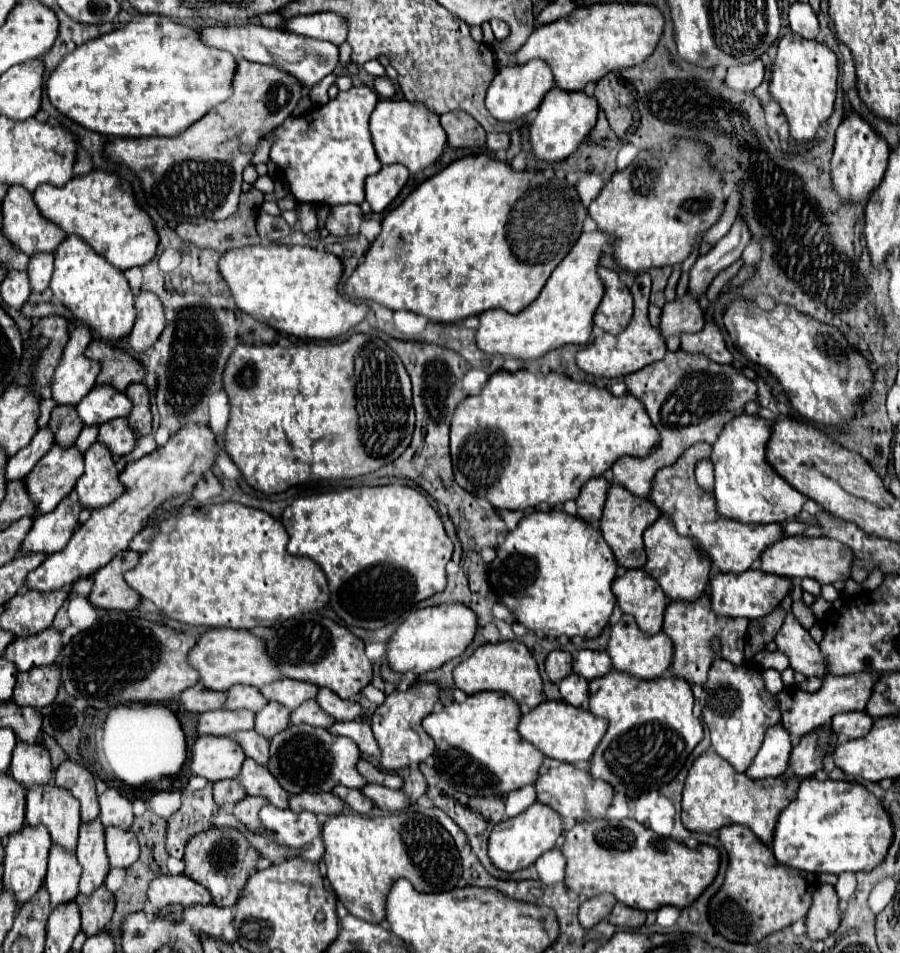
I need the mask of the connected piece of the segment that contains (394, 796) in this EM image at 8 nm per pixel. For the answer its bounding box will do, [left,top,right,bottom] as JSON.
[361,784,411,812]

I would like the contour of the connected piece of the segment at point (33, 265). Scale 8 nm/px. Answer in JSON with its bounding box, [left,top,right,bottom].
[29,254,53,292]

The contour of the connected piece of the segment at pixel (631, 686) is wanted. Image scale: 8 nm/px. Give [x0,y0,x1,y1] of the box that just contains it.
[589,670,703,796]

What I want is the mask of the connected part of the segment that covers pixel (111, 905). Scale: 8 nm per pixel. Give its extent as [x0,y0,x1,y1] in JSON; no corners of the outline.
[77,886,115,936]

